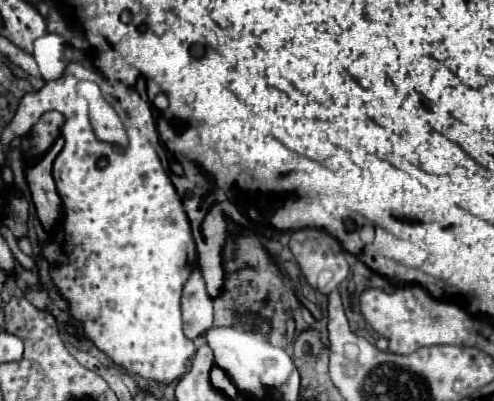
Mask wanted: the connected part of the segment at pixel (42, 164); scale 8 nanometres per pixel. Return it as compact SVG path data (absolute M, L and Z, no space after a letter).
M60 136L41 160L25 166L25 178L37 208L37 216L41 224L45 226L45 230L51 230L61 216L61 200L51 176L51 164L63 149L64 144L64 138Z

